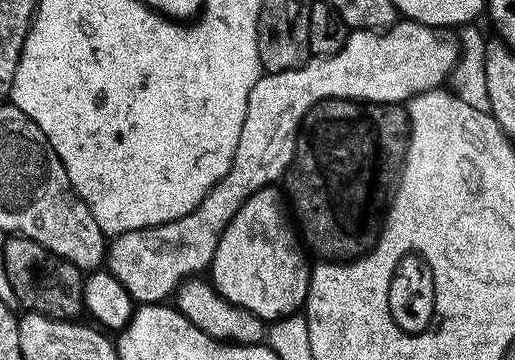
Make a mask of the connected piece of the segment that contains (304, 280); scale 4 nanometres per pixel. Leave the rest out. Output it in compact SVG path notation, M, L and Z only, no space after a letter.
M275 185L263 187L250 195L241 205L237 217L229 221L209 268L209 281L222 299L253 313L258 319L284 319L286 315L296 314L307 302L307 284L311 281L311 272L306 258L308 256L301 246L300 236L289 218L284 192Z

